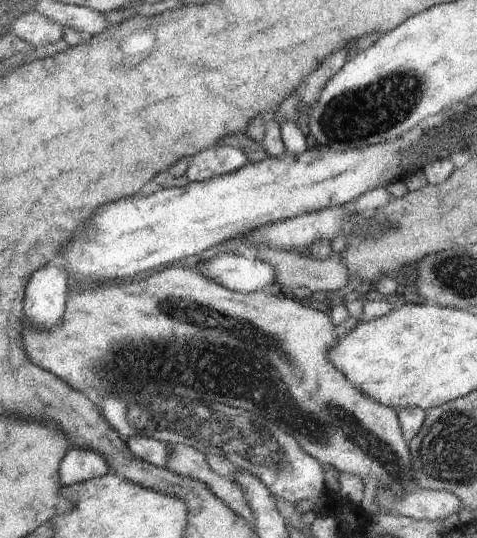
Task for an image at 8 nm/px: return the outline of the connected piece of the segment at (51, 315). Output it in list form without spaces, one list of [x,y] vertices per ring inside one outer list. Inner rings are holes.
[[[57,262],[38,269],[27,282],[23,307],[27,321],[38,330],[59,324],[66,308],[68,273]]]

